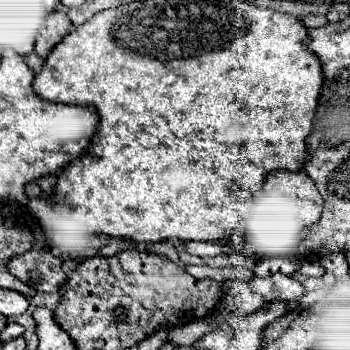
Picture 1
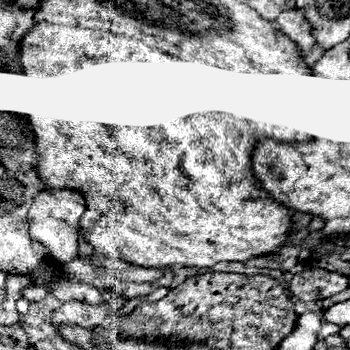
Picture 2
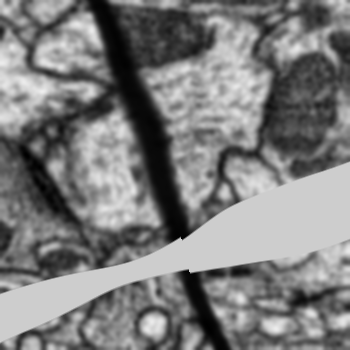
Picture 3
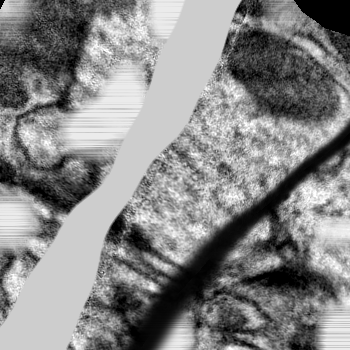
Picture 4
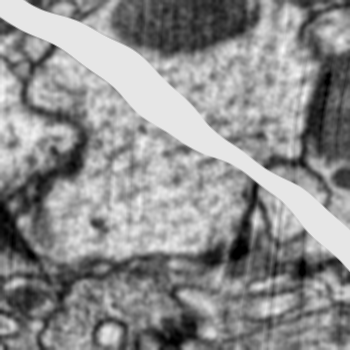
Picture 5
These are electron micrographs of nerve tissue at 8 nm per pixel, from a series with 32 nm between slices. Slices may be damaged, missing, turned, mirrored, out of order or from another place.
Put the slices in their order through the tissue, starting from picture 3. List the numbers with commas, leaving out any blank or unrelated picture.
3, 5, 4, 1, 2

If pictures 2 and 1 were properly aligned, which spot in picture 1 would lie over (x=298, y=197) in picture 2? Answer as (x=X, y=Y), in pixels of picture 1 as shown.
(x=55, y=158)

